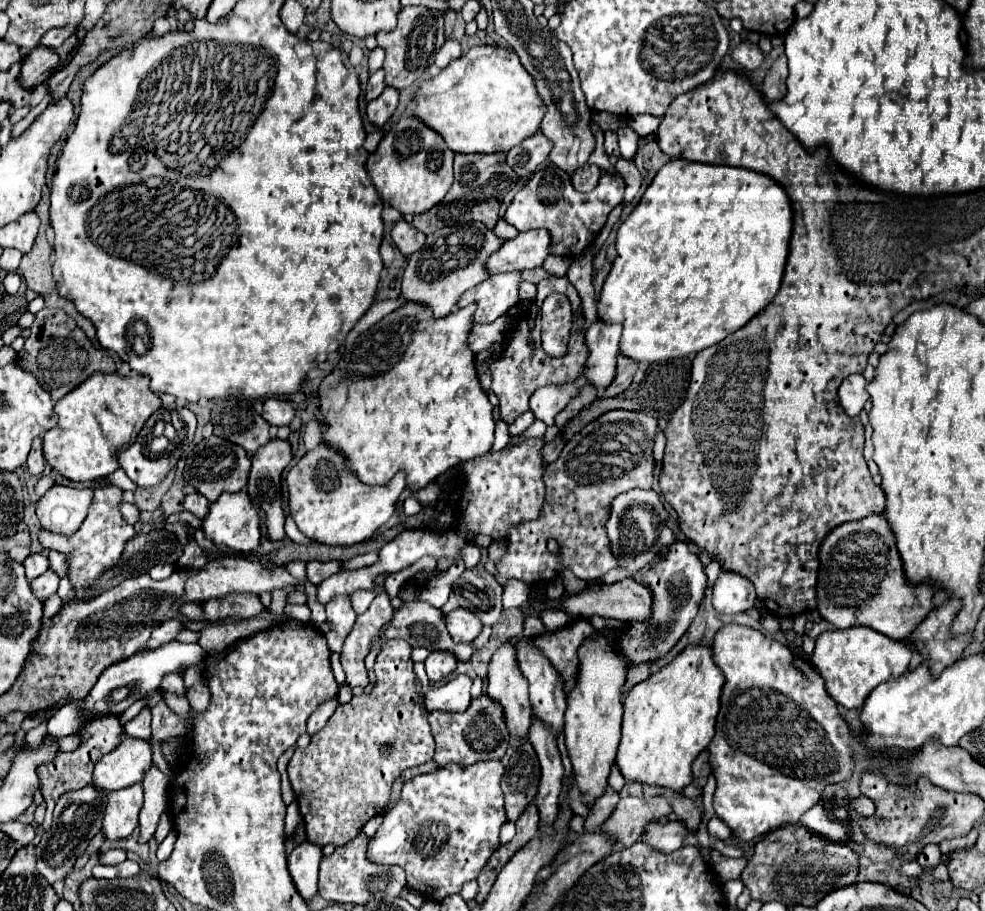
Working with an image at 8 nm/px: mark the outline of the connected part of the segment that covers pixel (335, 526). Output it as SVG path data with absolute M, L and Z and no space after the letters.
M323 444L309 450L289 470L287 488L289 516L309 540L329 546L351 546L371 540L375 530L393 516L399 494L405 490L405 474L397 472L397 476L385 486L367 486L349 472L347 462L337 450Z

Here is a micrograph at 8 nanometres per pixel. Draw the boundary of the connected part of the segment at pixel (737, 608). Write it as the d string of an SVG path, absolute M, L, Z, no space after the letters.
M721 570L717 584L713 586L713 608L721 614L747 612L755 604L755 588L743 576Z

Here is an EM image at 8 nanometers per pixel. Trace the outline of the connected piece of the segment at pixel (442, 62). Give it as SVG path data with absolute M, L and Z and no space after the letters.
M447 40L447 42L443 44L443 48L437 52L435 64L437 64L439 68L445 68L445 66L449 66L451 60L455 60L455 58L459 58L459 56L461 56L461 44L455 42L455 40Z

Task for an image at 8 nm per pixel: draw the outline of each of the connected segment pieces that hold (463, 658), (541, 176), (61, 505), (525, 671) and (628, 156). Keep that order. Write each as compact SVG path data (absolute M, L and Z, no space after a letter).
M417 600L417 602L405 602L405 606L395 612L389 630L385 630L385 634L375 642L373 650L377 650L377 646L379 646L381 640L393 640L393 638L407 640L411 646L425 646L429 652L433 652L433 650L451 652L459 662L469 662L471 656L475 654L475 648L471 644L455 644L451 640L447 628L445 628L445 616L443 616L443 612L437 610L437 608L433 608L427 602L421 602L421 600Z
M555 166L545 168L537 174L533 174L533 178L515 194L513 202L509 204L509 208L505 212L505 220L511 226L515 226L519 232L527 232L527 230L535 230L535 228L549 230L549 236L551 236L549 254L577 258L585 248L589 248L593 244L599 230L607 222L609 212L621 204L623 190L625 190L625 180L619 172L611 174L611 172L603 170L599 184L591 192L583 194L583 192L575 192L567 172L563 172Z
M55 484L37 502L37 518L41 528L61 534L73 534L87 516L93 500L91 488L71 488Z
M523 638L517 644L517 660L519 660L519 670L521 674L527 678L529 682L529 702L533 706L533 716L541 722L545 722L553 736L557 738L561 728L563 728L563 716L565 716L565 708L567 708L567 698L563 694L563 680L561 676L555 672L555 668L549 664L549 660L537 652L535 646L531 646L531 638Z
M621 126L617 130L617 136L619 136L619 150L621 150L621 156L625 160L633 160L635 152L637 152L637 144L639 144L639 134L631 128L631 126Z

